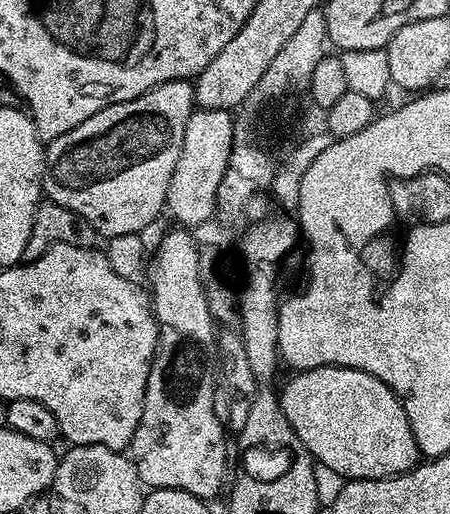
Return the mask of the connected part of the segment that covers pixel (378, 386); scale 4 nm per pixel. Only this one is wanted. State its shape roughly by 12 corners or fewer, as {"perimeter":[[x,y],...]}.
{"perimeter":[[363,370],[291,375],[279,403],[348,481],[418,465],[401,396]]}

